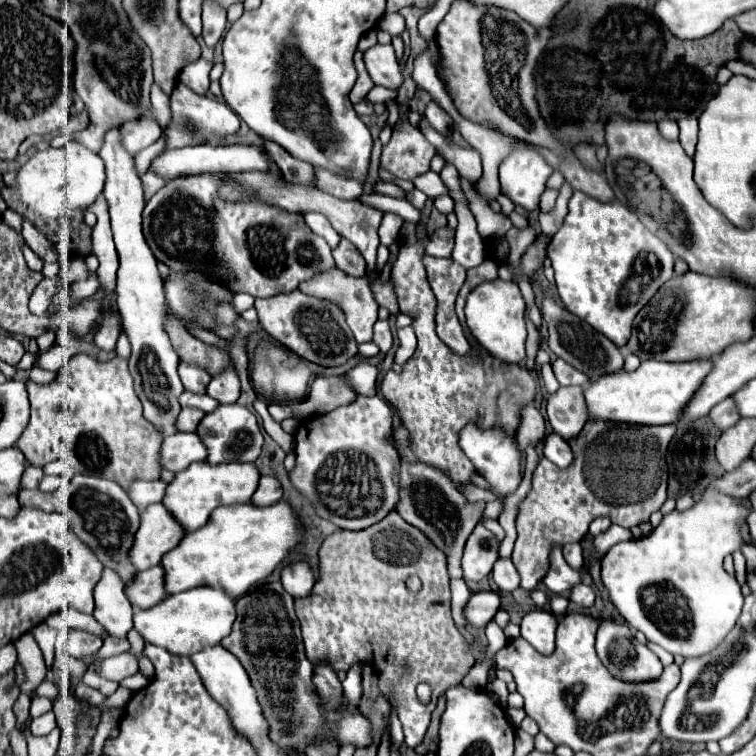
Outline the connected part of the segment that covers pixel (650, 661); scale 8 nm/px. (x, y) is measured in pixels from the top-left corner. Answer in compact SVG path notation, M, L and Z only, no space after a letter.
M603 621L599 625L599 631L597 631L597 645L595 647L597 647L597 655L599 655L601 663L619 681L625 681L625 683L657 681L663 673L663 665L657 659L657 655L647 645L641 645L635 639L633 629L629 625L617 625L613 621Z

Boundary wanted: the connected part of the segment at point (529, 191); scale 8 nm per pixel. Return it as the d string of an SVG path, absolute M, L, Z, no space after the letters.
M519 145L501 165L499 181L509 199L529 212L539 209L539 199L553 169L529 145Z

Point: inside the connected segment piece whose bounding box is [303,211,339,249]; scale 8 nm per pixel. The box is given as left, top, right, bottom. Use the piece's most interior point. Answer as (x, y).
(317, 223)

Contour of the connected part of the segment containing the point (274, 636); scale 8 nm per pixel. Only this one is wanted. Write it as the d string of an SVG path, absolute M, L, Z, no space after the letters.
M271 581L239 597L235 609L237 619L233 631L221 645L243 663L271 725L271 739L291 755L295 749L303 749L323 735L323 709L311 683L313 667L303 649L299 621L293 611L293 597L283 589L281 581Z

